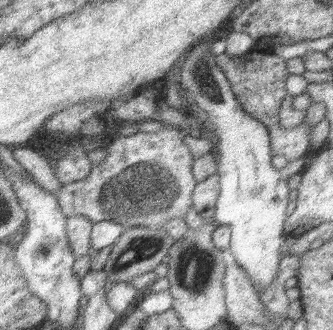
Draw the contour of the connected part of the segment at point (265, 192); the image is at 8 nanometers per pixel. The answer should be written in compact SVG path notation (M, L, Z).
M209 36L203 42L199 42L195 46L195 50L191 50L183 58L183 62L181 62L181 66L183 66L181 68L181 86L185 90L185 104L189 106L189 102L197 102L199 108L211 116L211 122L213 122L211 132L213 132L213 138L217 144L213 152L219 156L219 162L221 162L219 174L221 174L221 186L223 186L223 192L221 192L221 198L217 204L217 216L213 220L219 226L223 224L223 226L233 228L231 250L233 250L233 254L237 254L241 268L245 272L249 272L249 276L253 280L253 288L263 294L277 280L279 264L281 264L281 248L285 244L285 238L289 236L285 230L285 224L289 218L289 206L291 206L291 202L289 202L291 188L289 188L287 180L293 172L285 172L285 170L281 172L281 170L273 168L273 164L271 164L271 160L273 160L271 130L261 120L257 120L245 112L243 104L239 102L239 98L233 92L229 78L223 74L223 70L217 64L219 56L213 54L213 44L215 44L215 38Z

